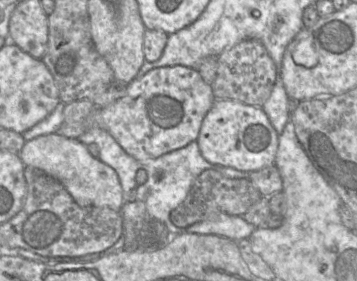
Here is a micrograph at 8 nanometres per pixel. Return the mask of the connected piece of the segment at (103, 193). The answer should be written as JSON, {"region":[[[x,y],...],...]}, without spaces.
{"region":[[[59,133],[40,135],[26,141],[19,156],[25,166],[38,168],[60,181],[81,207],[108,207],[121,211],[124,200],[117,172],[93,157],[87,145],[78,138],[68,138]]]}

